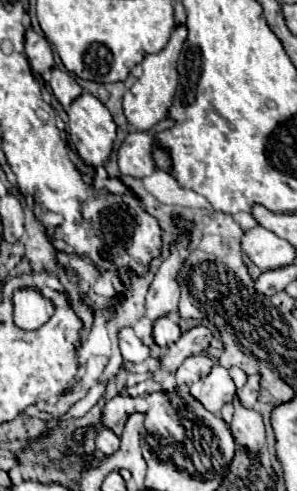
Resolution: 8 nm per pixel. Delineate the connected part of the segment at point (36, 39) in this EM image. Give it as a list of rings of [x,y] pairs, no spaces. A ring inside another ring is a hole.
[[[32,28],[26,30],[24,50],[26,50],[30,66],[34,66],[32,68],[34,72],[42,74],[42,72],[54,68],[54,56],[52,56],[52,48],[50,48],[48,40],[42,34],[36,34]]]

